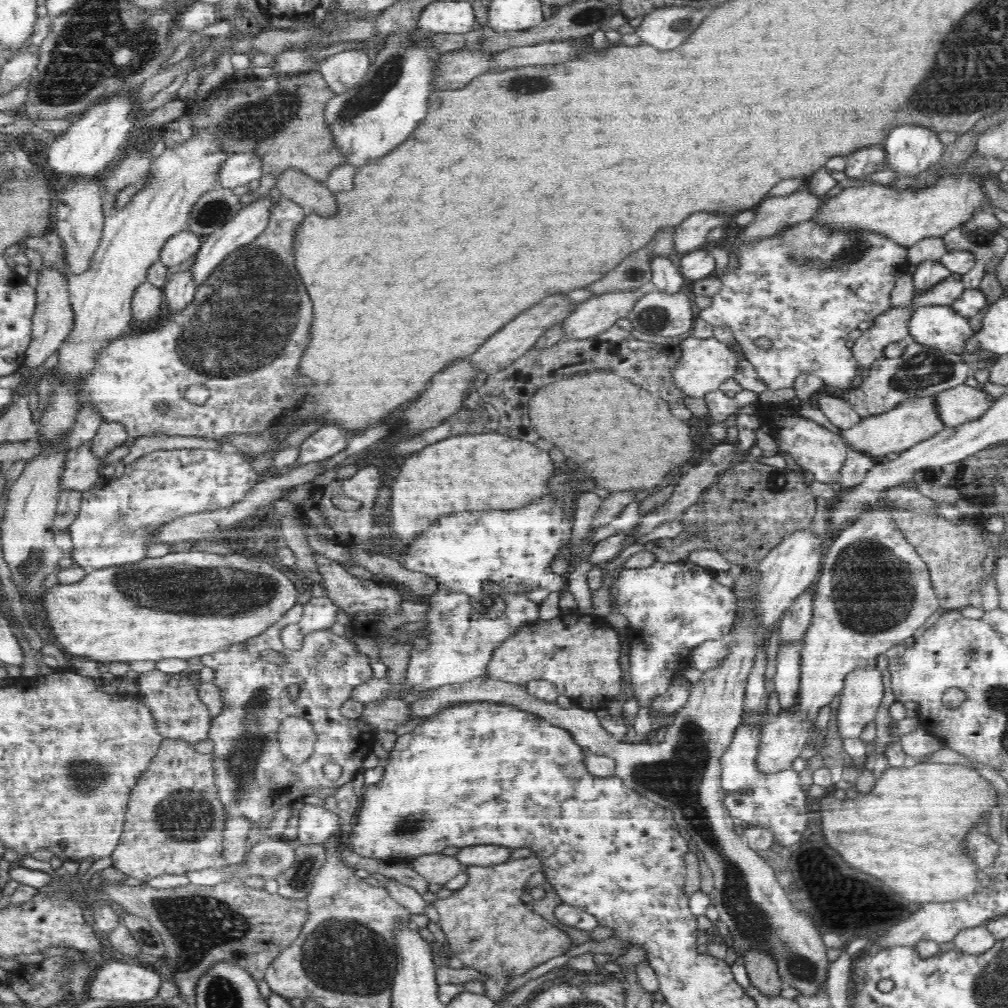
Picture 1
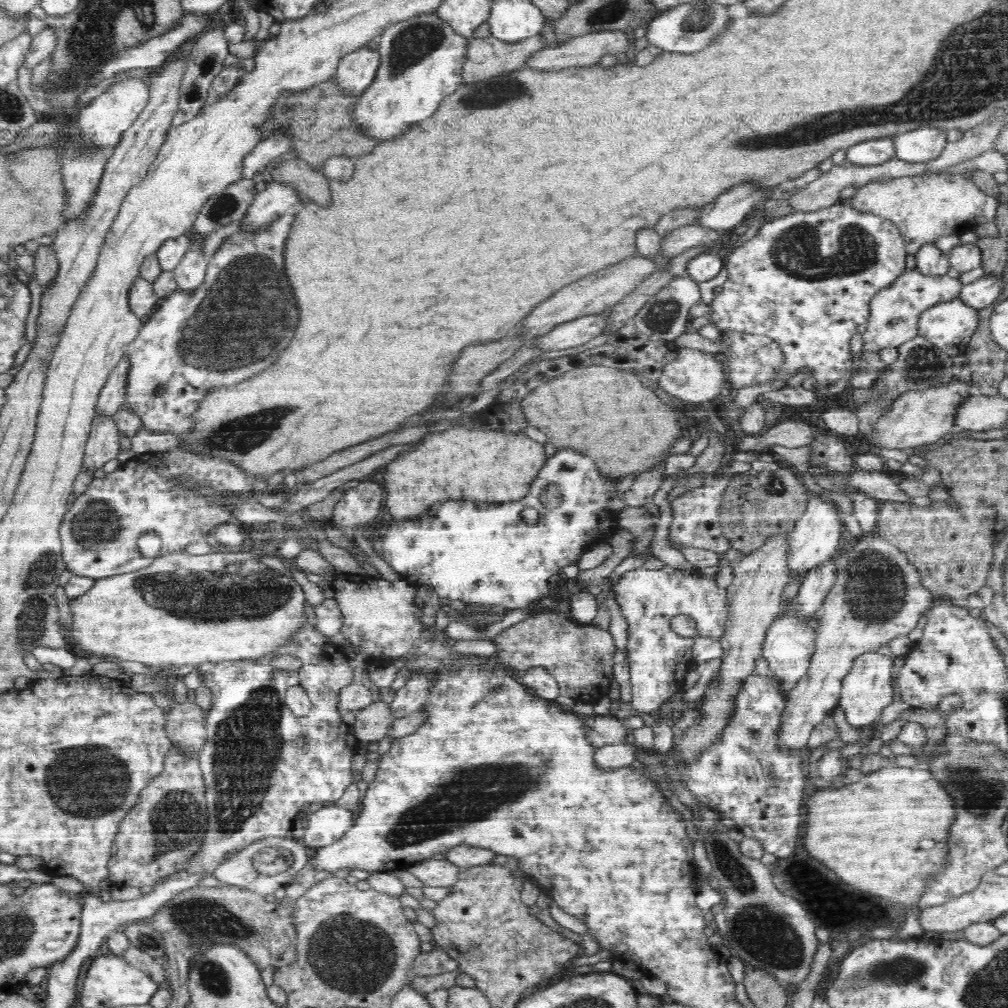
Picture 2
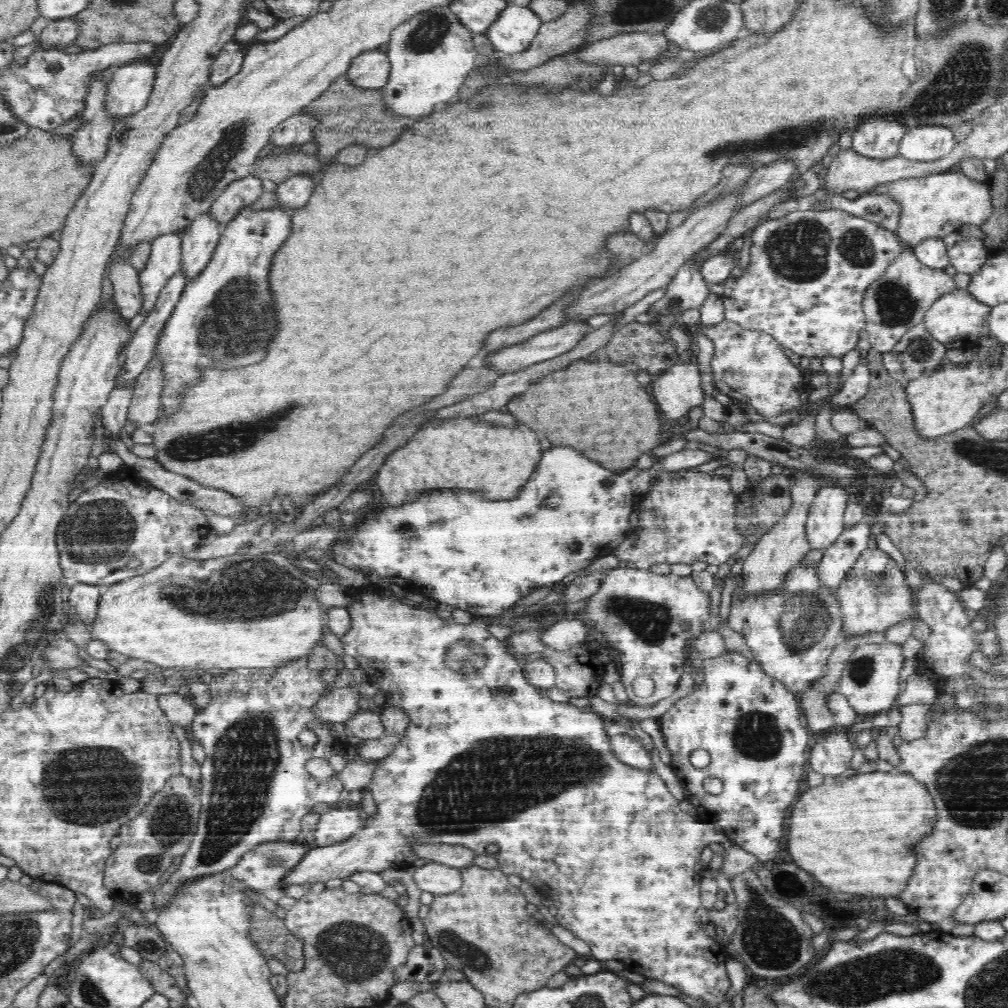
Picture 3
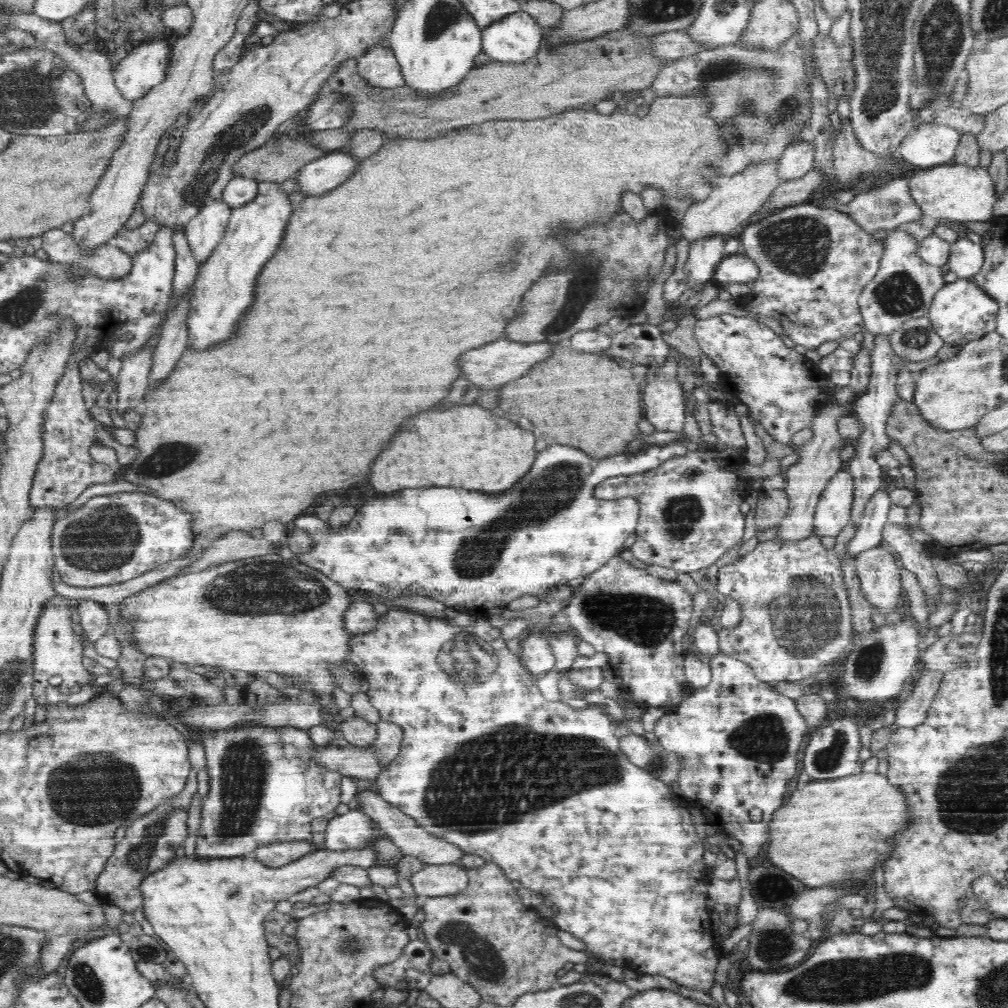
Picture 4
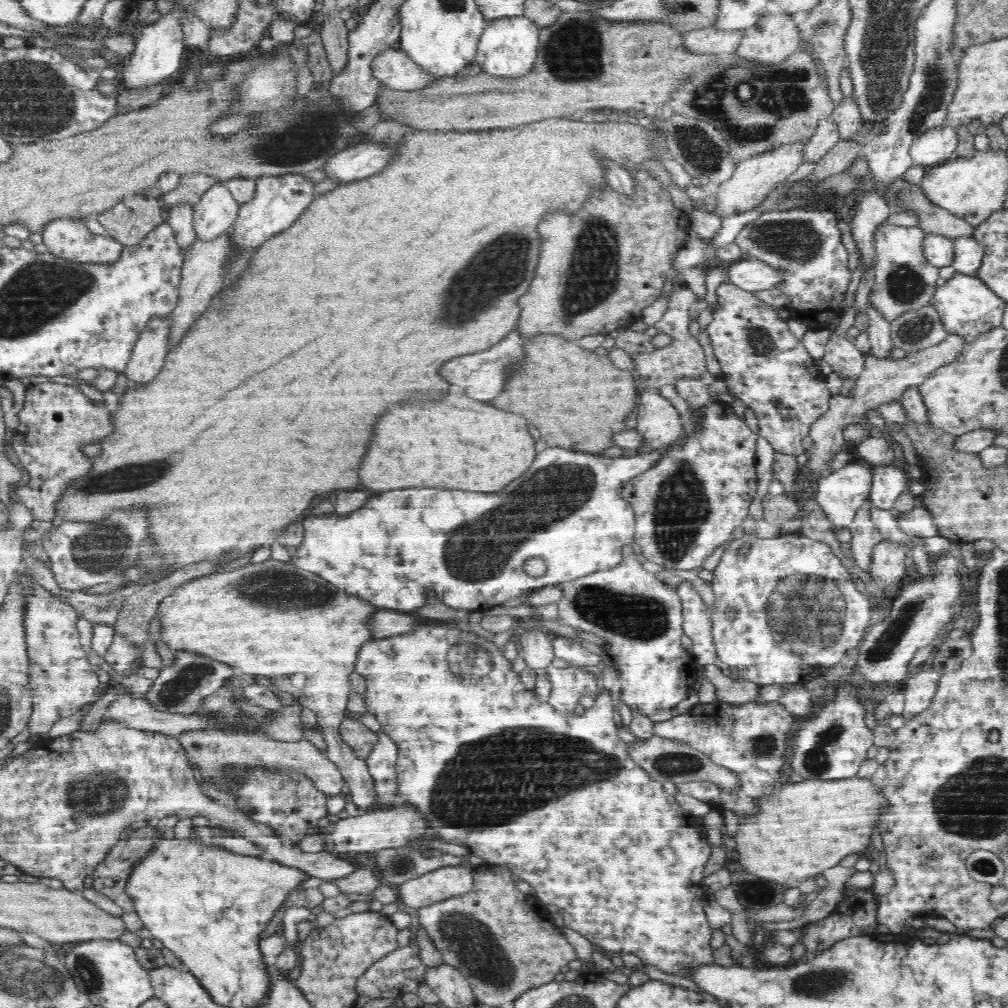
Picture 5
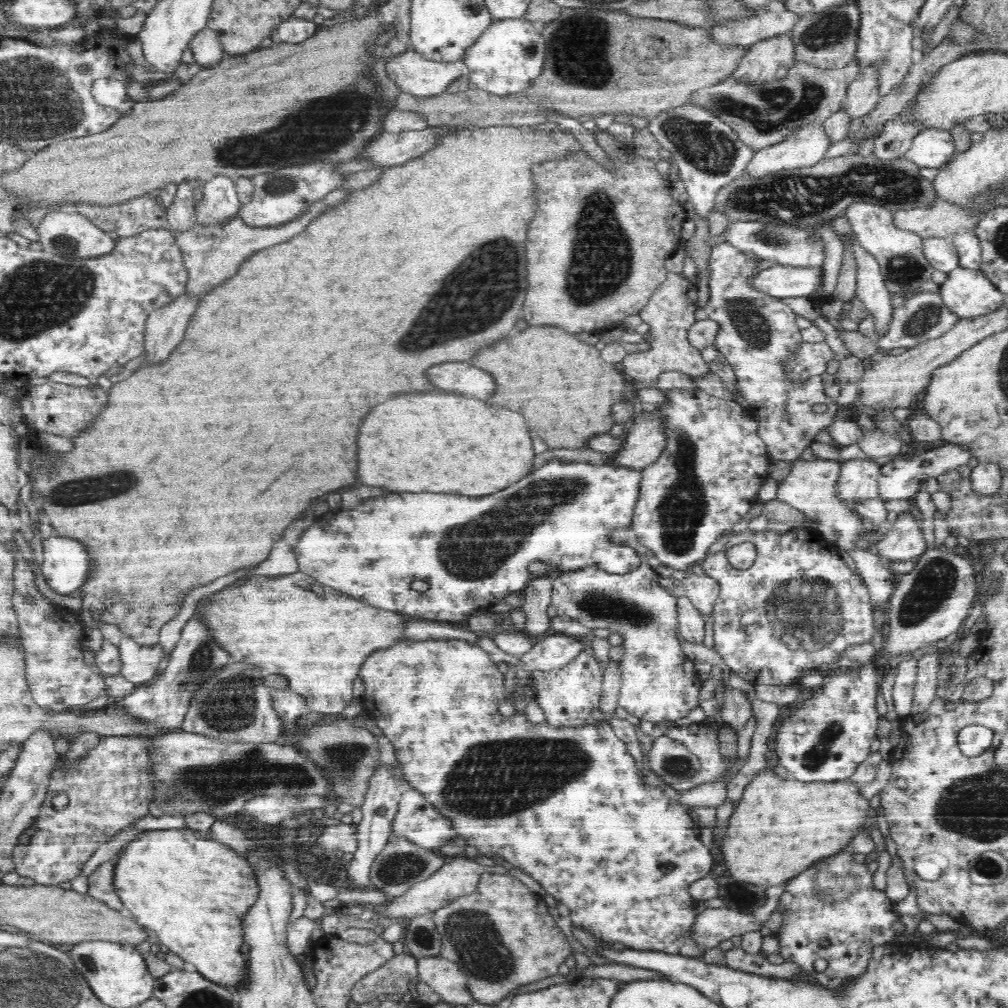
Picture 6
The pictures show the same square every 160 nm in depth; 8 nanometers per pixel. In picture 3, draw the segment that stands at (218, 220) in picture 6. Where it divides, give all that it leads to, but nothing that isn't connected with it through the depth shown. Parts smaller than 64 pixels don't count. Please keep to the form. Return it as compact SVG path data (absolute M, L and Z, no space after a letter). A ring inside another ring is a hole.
M210 213L198 215L189 225L180 233L182 270L188 280L206 268L223 231L223 225Z

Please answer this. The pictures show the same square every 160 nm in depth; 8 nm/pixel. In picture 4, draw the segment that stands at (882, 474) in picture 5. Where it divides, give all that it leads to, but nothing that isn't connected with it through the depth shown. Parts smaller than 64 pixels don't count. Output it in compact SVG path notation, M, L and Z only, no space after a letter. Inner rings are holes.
M879 490L864 508L864 516L856 534L849 542L848 555L856 557L863 550L882 545L883 526L888 521L888 510L892 506L888 490Z

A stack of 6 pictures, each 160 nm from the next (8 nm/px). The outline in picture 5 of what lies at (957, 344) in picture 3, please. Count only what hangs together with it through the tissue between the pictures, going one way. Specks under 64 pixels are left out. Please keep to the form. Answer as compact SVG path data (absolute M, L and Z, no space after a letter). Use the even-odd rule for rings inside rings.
M958 272L946 284L936 289L931 300L934 309L940 313L940 319L946 325L948 334L962 335L967 342L972 342L976 337L991 331L992 328L1000 327L1006 303L978 276Z

